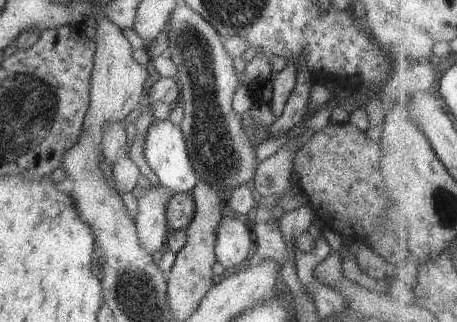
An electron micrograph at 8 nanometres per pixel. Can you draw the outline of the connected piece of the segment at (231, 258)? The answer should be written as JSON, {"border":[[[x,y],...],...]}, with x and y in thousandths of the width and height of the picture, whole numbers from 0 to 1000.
{"border":[[[484,671],[468,724],[468,789],[495,845],[540,817],[549,742],[534,683],[521,671]]]}

